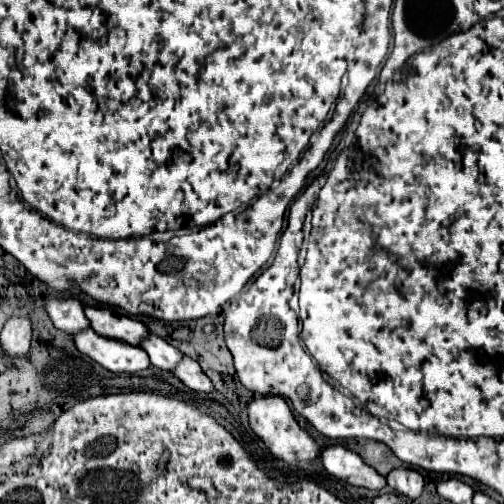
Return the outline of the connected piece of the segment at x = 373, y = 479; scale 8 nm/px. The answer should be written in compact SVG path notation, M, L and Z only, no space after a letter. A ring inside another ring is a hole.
M344 446L326 448L322 452L322 464L332 476L336 476L352 486L362 486L368 490L382 490L386 486L384 476L380 476L356 452L348 450Z

